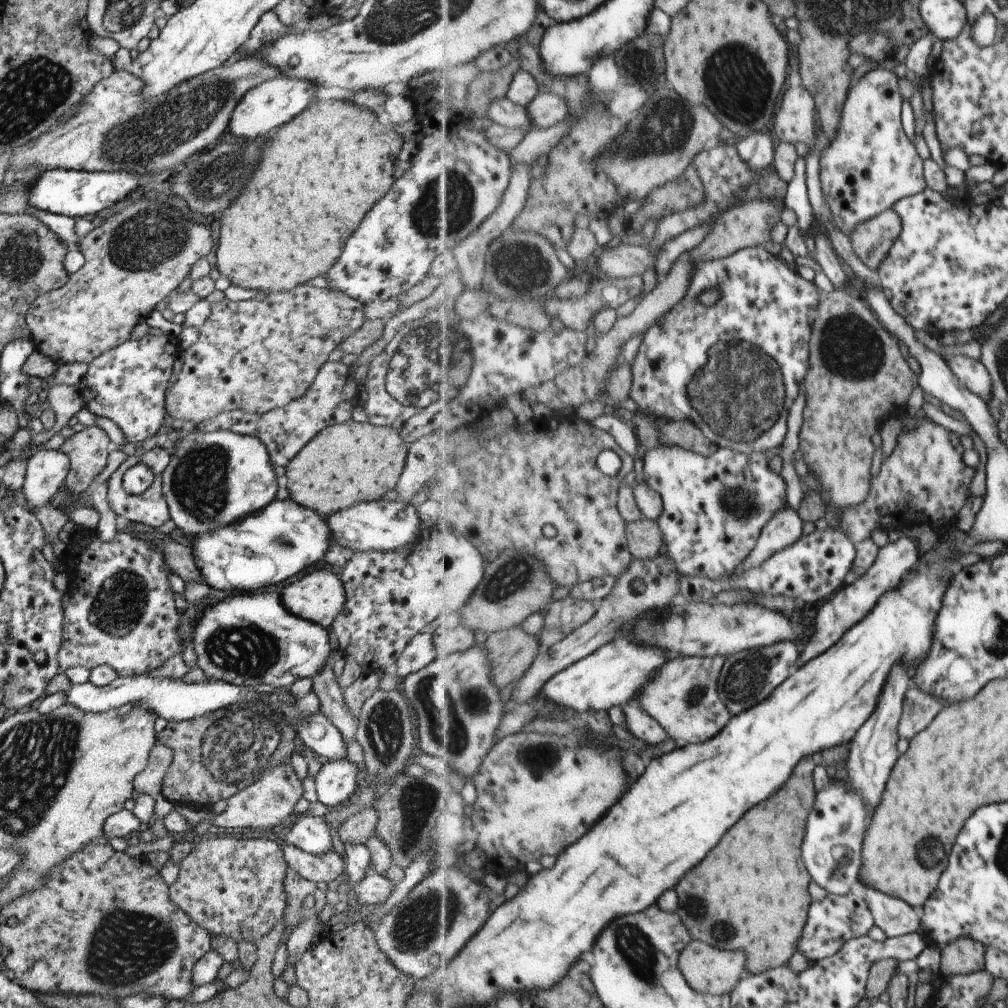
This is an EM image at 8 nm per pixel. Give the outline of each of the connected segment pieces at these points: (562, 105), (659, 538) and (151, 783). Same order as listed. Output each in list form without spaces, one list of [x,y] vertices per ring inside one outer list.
[[[541,92],[528,108],[538,129],[561,127],[569,115],[568,103],[559,94]]]
[[[643,518],[628,524],[627,532],[636,560],[654,560],[660,556],[665,535],[658,521]]]
[[[157,743],[150,752],[148,766],[138,774],[133,782],[135,795],[148,794],[155,798],[162,790],[168,768],[172,764],[174,752],[169,747]]]

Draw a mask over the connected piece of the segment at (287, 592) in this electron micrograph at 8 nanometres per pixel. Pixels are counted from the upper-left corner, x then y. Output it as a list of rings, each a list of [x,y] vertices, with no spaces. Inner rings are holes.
[[[320,565],[314,572],[302,576],[300,580],[286,586],[280,596],[281,603],[292,615],[300,619],[320,624],[322,628],[328,629],[333,625],[336,616],[344,609],[347,596],[342,580],[331,572],[329,568]]]

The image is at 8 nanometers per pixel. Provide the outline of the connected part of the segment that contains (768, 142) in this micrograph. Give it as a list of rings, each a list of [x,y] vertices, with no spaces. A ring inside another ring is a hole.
[[[758,131],[739,140],[737,145],[751,168],[759,171],[775,164],[777,148],[774,146],[774,142],[773,134],[767,131]]]

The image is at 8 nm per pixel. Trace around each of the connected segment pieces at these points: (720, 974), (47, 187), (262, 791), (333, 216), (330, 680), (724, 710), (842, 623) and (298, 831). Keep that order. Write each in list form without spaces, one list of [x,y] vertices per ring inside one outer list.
[[[694,940],[680,956],[680,968],[687,977],[688,983],[697,992],[710,995],[732,994],[743,983],[743,979],[749,975],[748,954],[746,952],[730,952],[720,950],[712,944],[706,944],[702,940]]]
[[[51,169],[40,173],[40,178],[30,186],[30,206],[38,210],[68,217],[95,217],[98,212],[111,207],[130,194],[139,194],[144,184],[155,176],[140,176],[136,172],[85,172],[78,170]]]
[[[280,764],[280,766],[264,772],[264,776],[260,780],[256,780],[252,786],[248,786],[228,798],[226,810],[222,814],[210,816],[212,812],[210,808],[206,809],[194,805],[178,805],[174,806],[173,810],[184,816],[194,828],[201,822],[204,827],[212,825],[223,829],[252,828],[252,830],[258,831],[263,828],[274,828],[281,824],[286,825],[295,816],[294,806],[302,798],[302,794],[302,781],[298,778],[298,774],[292,770],[291,765]]]
[[[314,100],[304,112],[296,116],[292,121],[284,123],[282,128],[272,133],[270,140],[264,144],[262,150],[262,160],[258,168],[254,170],[254,178],[246,184],[244,192],[228,206],[224,216],[220,218],[220,239],[218,240],[218,251],[216,252],[216,268],[222,277],[228,278],[232,285],[244,288],[244,290],[261,291],[266,294],[276,292],[290,292],[300,284],[309,282],[321,275],[327,275],[336,264],[336,260],[342,255],[342,250],[346,246],[348,238],[359,228],[360,220],[364,219],[366,212],[370,212],[376,200],[384,196],[392,183],[395,181],[394,171],[398,160],[400,149],[402,148],[403,138],[394,130],[394,128],[383,127],[378,121],[378,116],[372,111],[358,108],[352,102],[342,102],[342,100]]]
[[[326,662],[311,680],[312,691],[318,696],[322,714],[338,728],[344,743],[356,741],[358,720],[348,710],[343,696],[344,690],[336,681],[332,666]]]
[[[671,655],[662,671],[655,674],[652,684],[639,698],[639,704],[650,713],[652,717],[667,729],[674,740],[684,742],[706,742],[716,738],[734,718],[727,702],[719,692],[720,676],[723,675],[724,666],[728,657],[690,657]]]
[[[901,536],[897,542],[888,543],[880,550],[879,560],[872,566],[871,571],[867,575],[857,579],[854,584],[846,585],[838,594],[835,594],[827,603],[822,612],[818,614],[818,624],[816,624],[816,634],[810,640],[804,656],[800,658],[800,664],[806,664],[814,658],[818,658],[820,654],[828,652],[832,646],[836,646],[842,636],[852,630],[858,622],[862,622],[868,614],[874,612],[874,608],[878,606],[878,602],[882,600],[884,592],[896,590],[900,586],[900,582],[904,580],[904,576],[916,567],[920,562],[920,549],[923,546],[923,541],[917,541],[912,538]]]
[[[301,814],[286,834],[285,842],[308,854],[326,854],[332,850],[333,839],[324,817]]]

